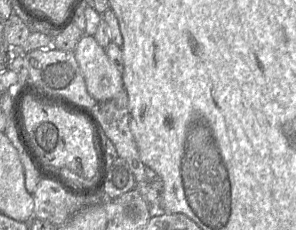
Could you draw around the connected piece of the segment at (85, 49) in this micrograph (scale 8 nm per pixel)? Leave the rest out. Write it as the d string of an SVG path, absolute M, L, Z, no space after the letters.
M84 34L75 51L88 93L98 102L118 96L124 90L123 75L110 61L106 49L94 36Z

